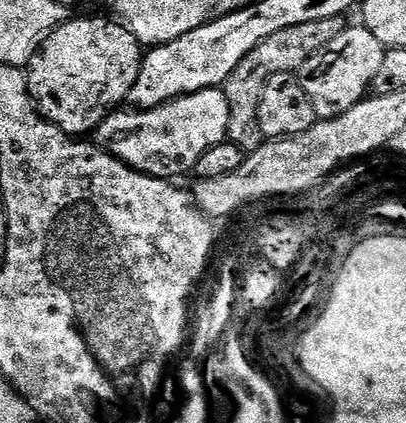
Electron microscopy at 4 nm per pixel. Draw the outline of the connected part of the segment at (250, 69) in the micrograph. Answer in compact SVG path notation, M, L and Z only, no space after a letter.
M343 17L327 18L310 20L310 24L294 24L294 28L282 28L282 32L274 32L270 40L262 40L262 44L258 44L258 48L254 48L254 52L250 52L250 56L246 56L246 60L242 60L242 64L238 64L234 72L230 72L222 87L226 100L230 103L227 141L234 143L245 152L251 152L264 145L266 139L260 132L260 125L256 122L260 93L264 91L264 85L279 74L299 72L302 64L310 60L310 56L322 52L322 48L326 48L330 40L342 36L342 32L346 29L344 21Z

